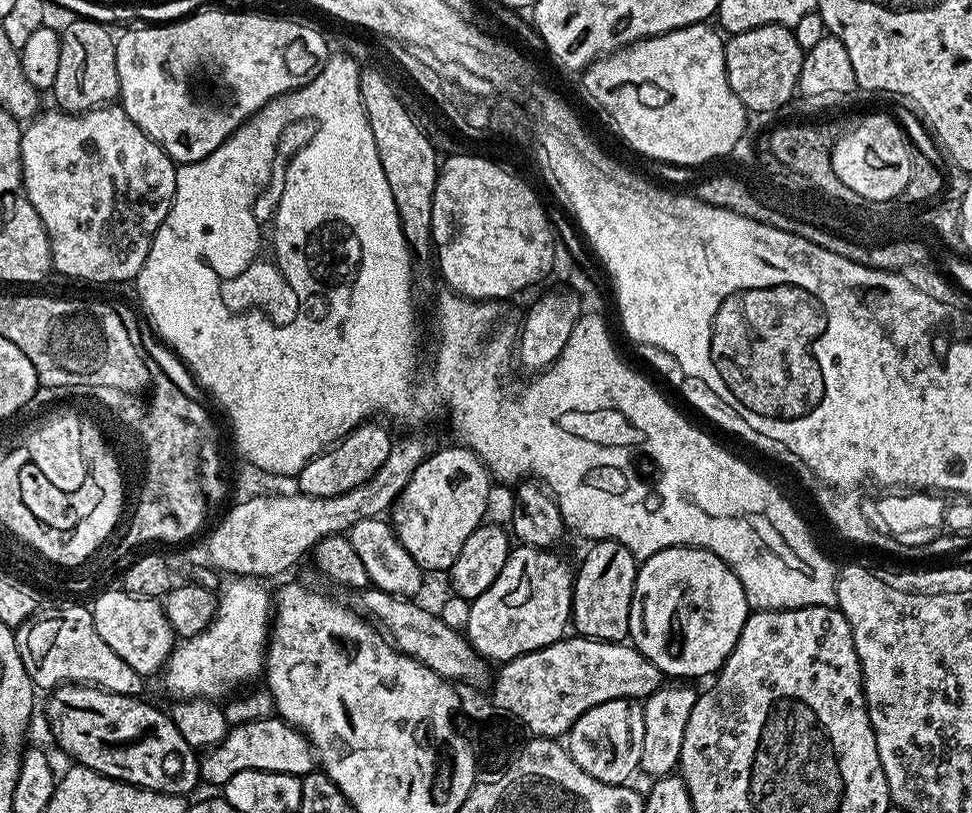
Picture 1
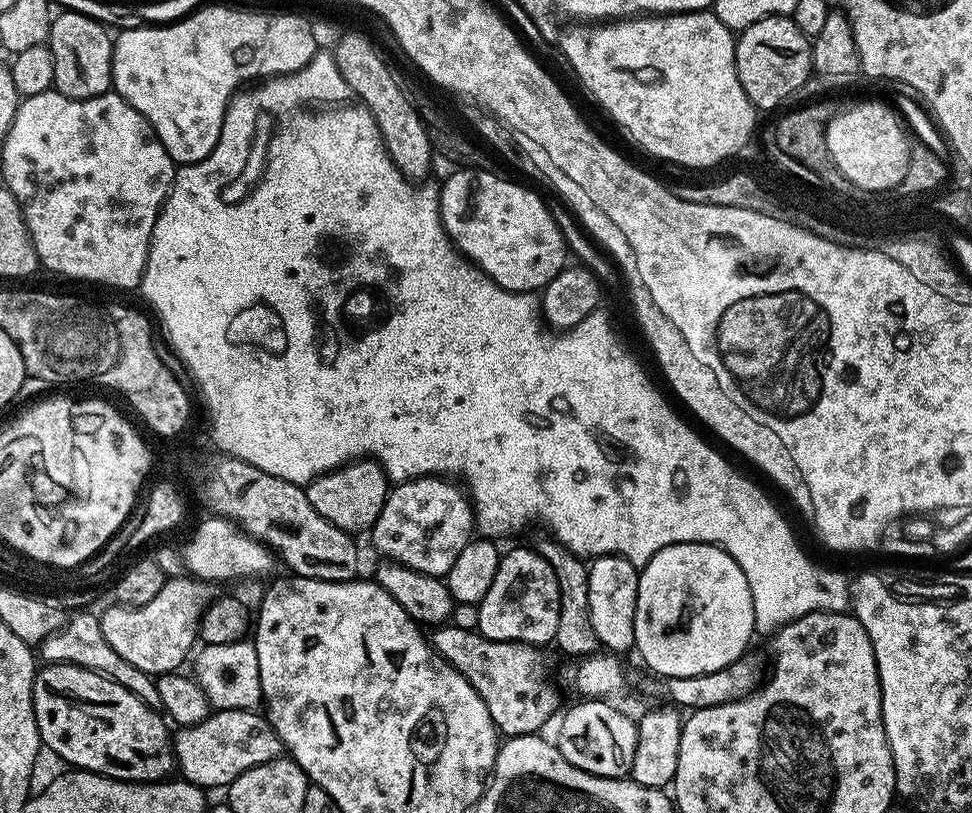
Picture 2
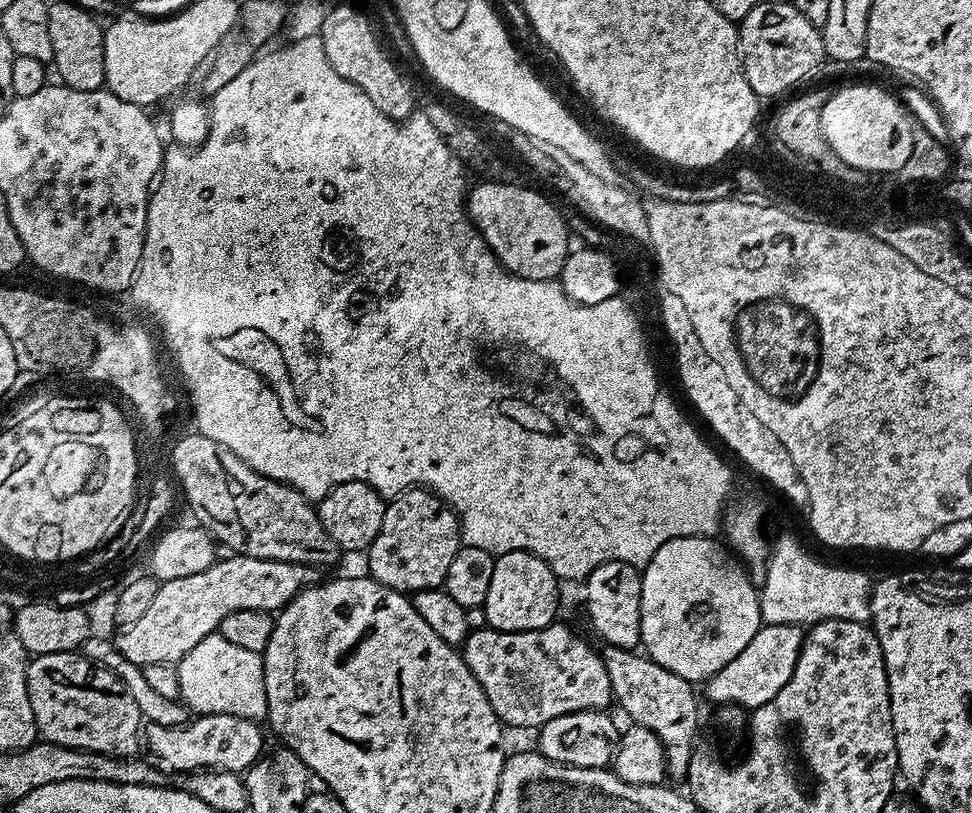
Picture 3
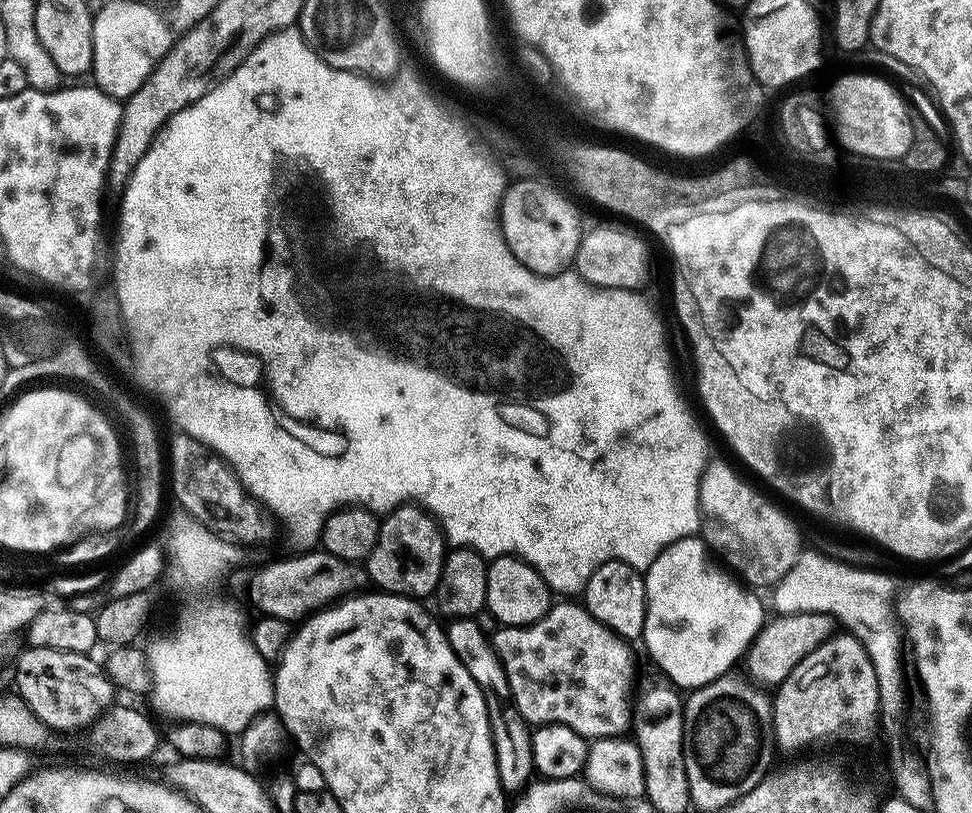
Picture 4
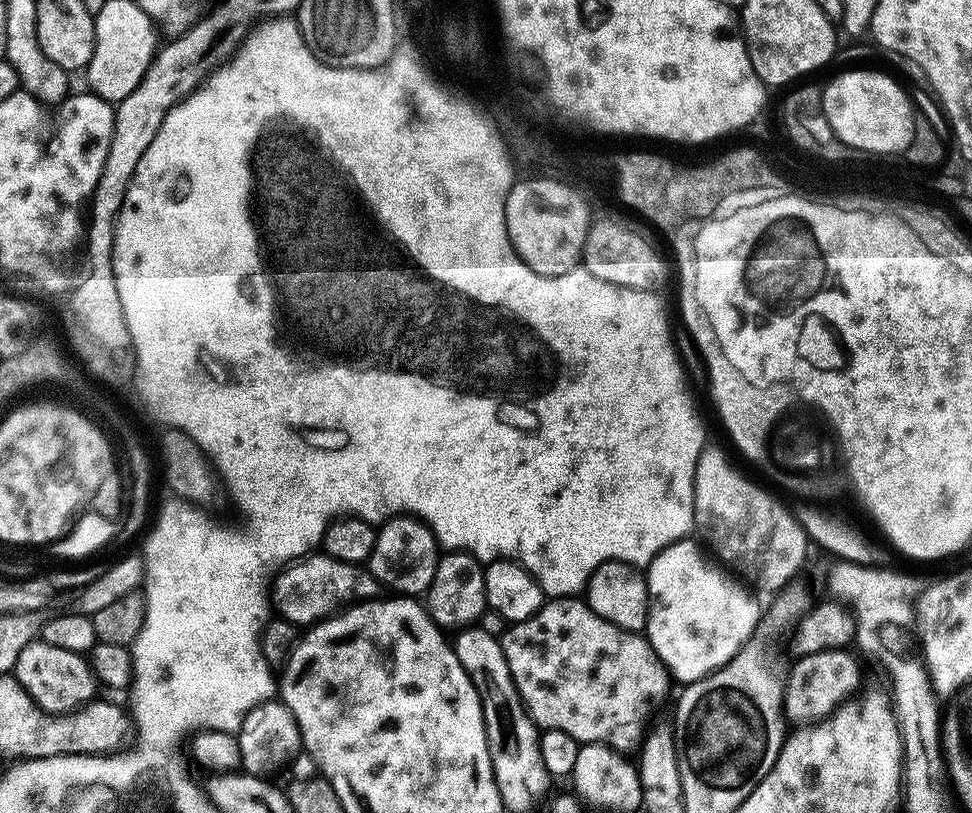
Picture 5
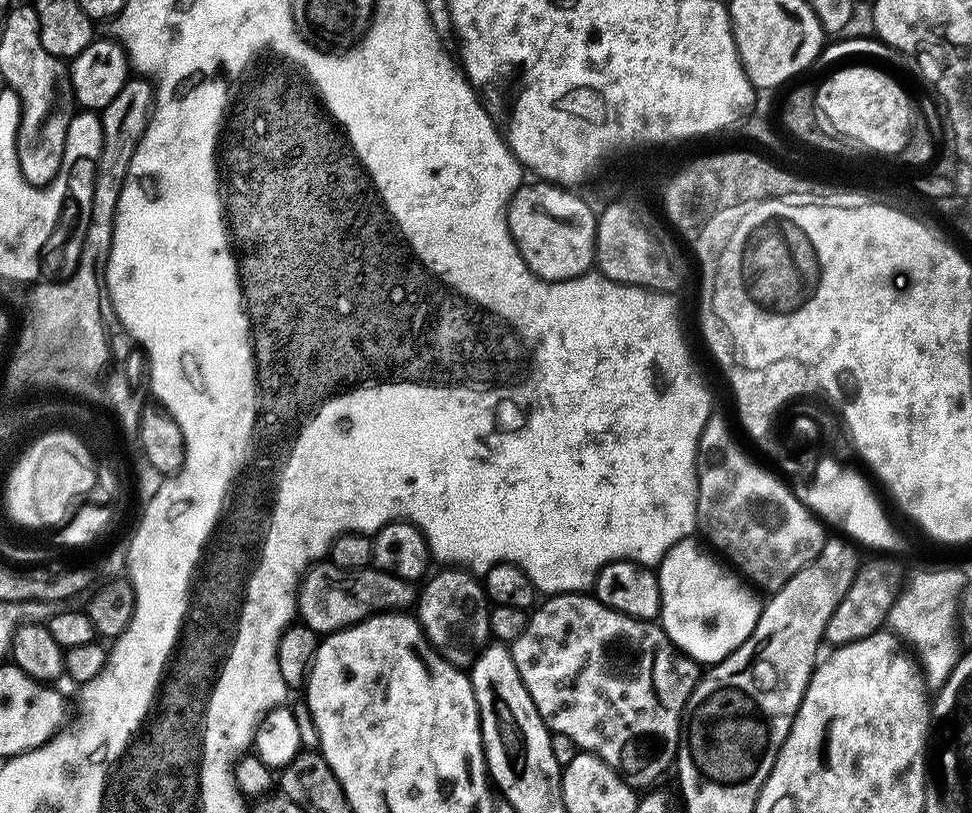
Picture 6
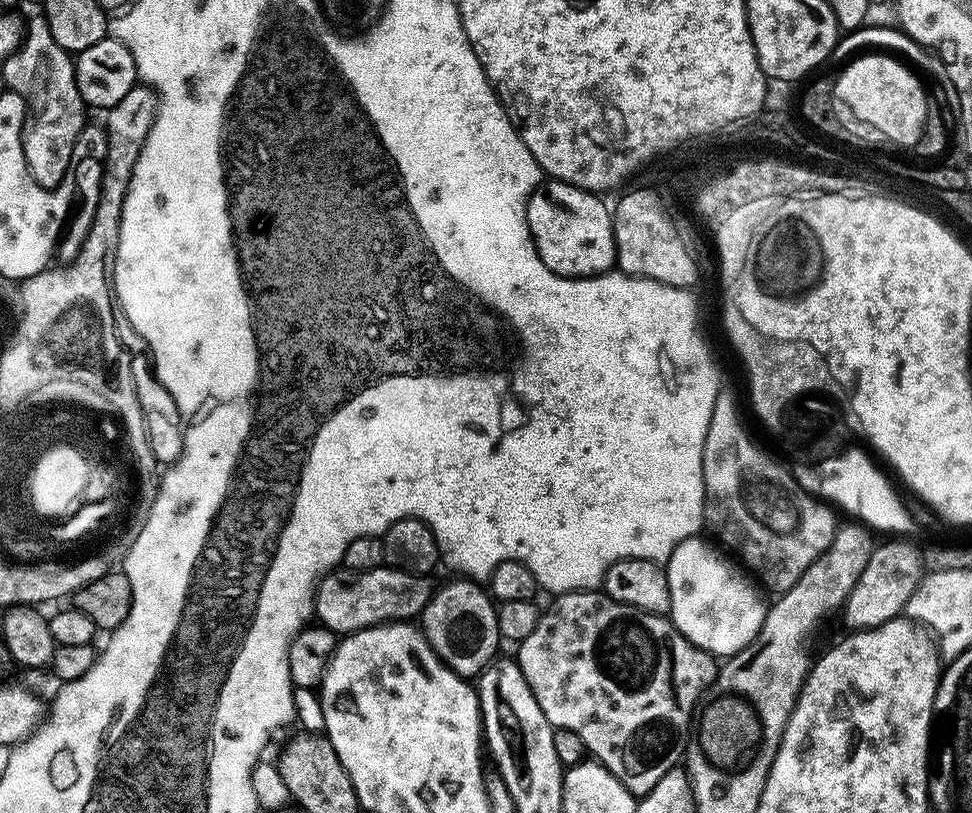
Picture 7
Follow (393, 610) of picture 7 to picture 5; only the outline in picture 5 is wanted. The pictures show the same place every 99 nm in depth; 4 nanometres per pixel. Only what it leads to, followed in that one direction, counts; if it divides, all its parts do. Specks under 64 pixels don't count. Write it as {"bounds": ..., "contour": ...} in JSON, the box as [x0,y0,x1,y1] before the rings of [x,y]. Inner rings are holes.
{"bounds":[274,554,382,626],"contour":[[[309,554],[285,567],[274,580],[274,608],[281,617],[297,626],[311,626],[337,615],[357,603],[377,599],[382,586],[367,567],[347,564],[333,556]],[[317,555],[317,556],[316,556]],[[304,624],[304,625],[303,625]]]}

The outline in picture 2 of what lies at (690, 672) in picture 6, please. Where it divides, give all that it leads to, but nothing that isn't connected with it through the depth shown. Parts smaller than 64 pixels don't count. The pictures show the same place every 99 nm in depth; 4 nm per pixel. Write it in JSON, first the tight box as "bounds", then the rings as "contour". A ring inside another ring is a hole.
{"bounds":[430,623,560,737],"contour":[[[446,623],[431,629],[430,643],[436,649],[436,653],[442,657],[486,702],[486,710],[490,710],[490,718],[496,723],[497,733],[505,737],[531,736],[541,731],[540,727],[557,715],[556,707],[560,704],[560,696],[550,681],[544,680],[548,676],[548,668],[544,665],[544,656],[535,644],[519,644],[518,642],[502,642],[486,638],[480,631],[467,632],[458,626]]]}

